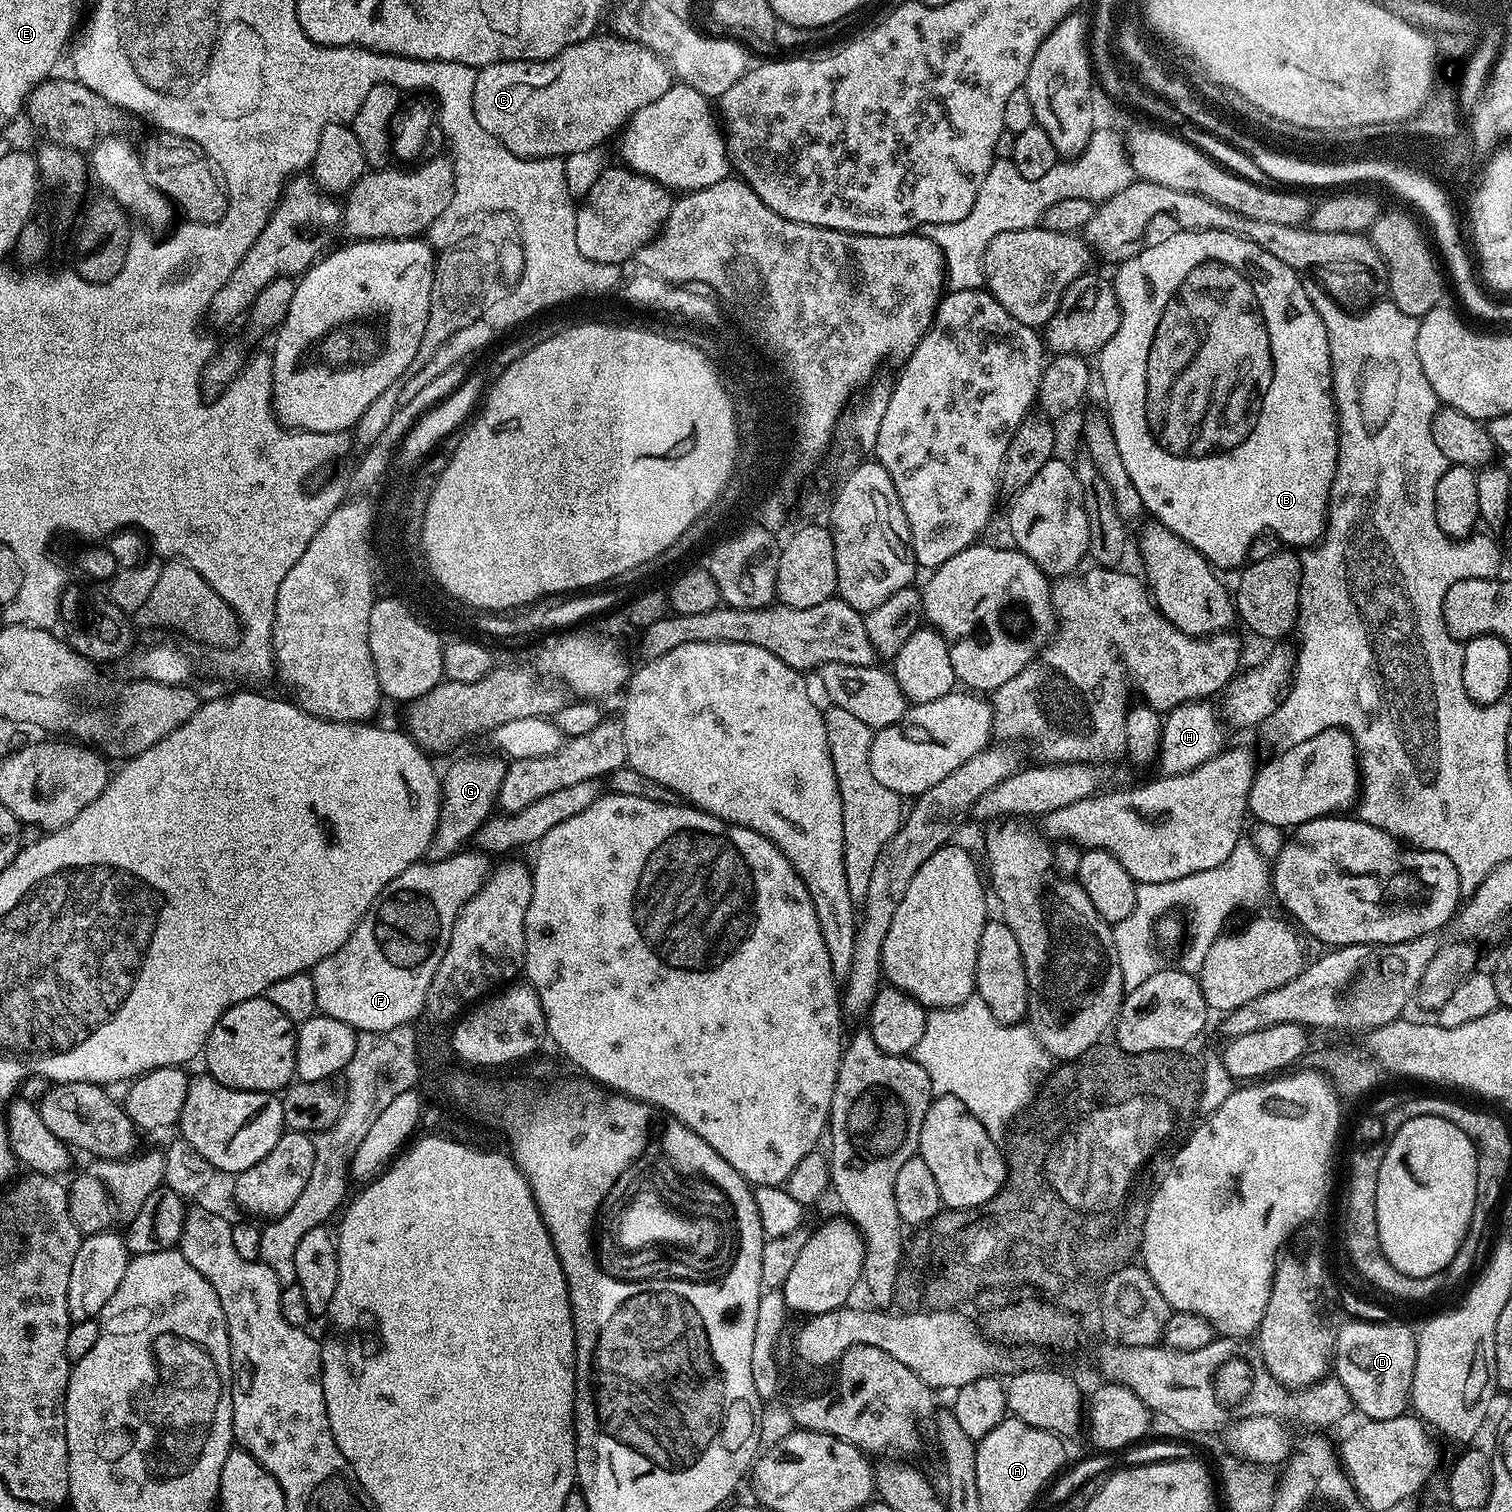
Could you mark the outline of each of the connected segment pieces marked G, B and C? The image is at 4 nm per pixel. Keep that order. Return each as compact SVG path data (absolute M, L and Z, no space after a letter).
M500 754L492 756L468 756L465 760L456 760L442 776L442 795L440 798L440 821L434 838L430 842L426 856L428 860L445 860L461 851L464 844L475 837L477 830L497 807L502 778L506 778L508 764Z
M1222 230L1179 232L1178 234L1174 234L1174 238L1166 238L1166 242L1162 242L1158 246L1150 246L1146 250L1134 254L1128 260L1119 261L1117 268L1120 269L1117 270L1116 276L1114 275L1114 283L1116 286L1116 297L1120 303L1120 325L1114 334L1114 338L1110 338L1110 342L1106 342L1106 346L1098 353L1098 360L1100 360L1098 384L1104 387L1104 400L1108 403L1106 415L1110 423L1112 423L1114 442L1118 442L1118 454L1122 454L1122 463L1126 465L1126 471L1130 474L1130 482L1134 482L1138 494L1142 494L1142 502L1144 503L1147 515L1155 523L1164 524L1170 530L1174 530L1174 534L1178 534L1178 538L1190 542L1190 546L1194 546L1194 550L1201 552L1209 564L1217 570L1236 567L1236 569L1239 569L1249 559L1248 551L1251 550L1252 543L1263 532L1277 532L1280 535L1281 542L1284 543L1281 545L1287 546L1292 550L1307 550L1319 544L1324 539L1324 529L1328 526L1328 499L1330 498L1330 490L1334 482L1334 474L1336 473L1340 437L1336 423L1336 403L1332 397L1330 342L1326 334L1326 326L1322 322L1318 310L1314 310L1314 306L1306 294L1301 273L1295 272L1290 266L1286 266L1286 262L1278 262L1278 258L1274 258L1274 254L1266 254L1266 250L1262 250L1262 246L1258 246L1238 234L1230 234Z
M597 34L588 40L578 42L566 50L562 50L552 60L503 60L497 64L488 64L479 69L476 73L474 82L474 112L478 122L482 122L482 130L486 130L492 136L496 136L515 156L524 156L528 160L541 160L547 156L563 158L574 154L578 150L590 150L591 148L601 147L605 142L617 135L624 125L631 120L632 116L642 110L642 106L650 106L650 102L658 102L666 90L670 90L674 83L674 72L668 61L662 59L657 52L650 50L644 44L636 44L632 40L621 40L615 34Z

